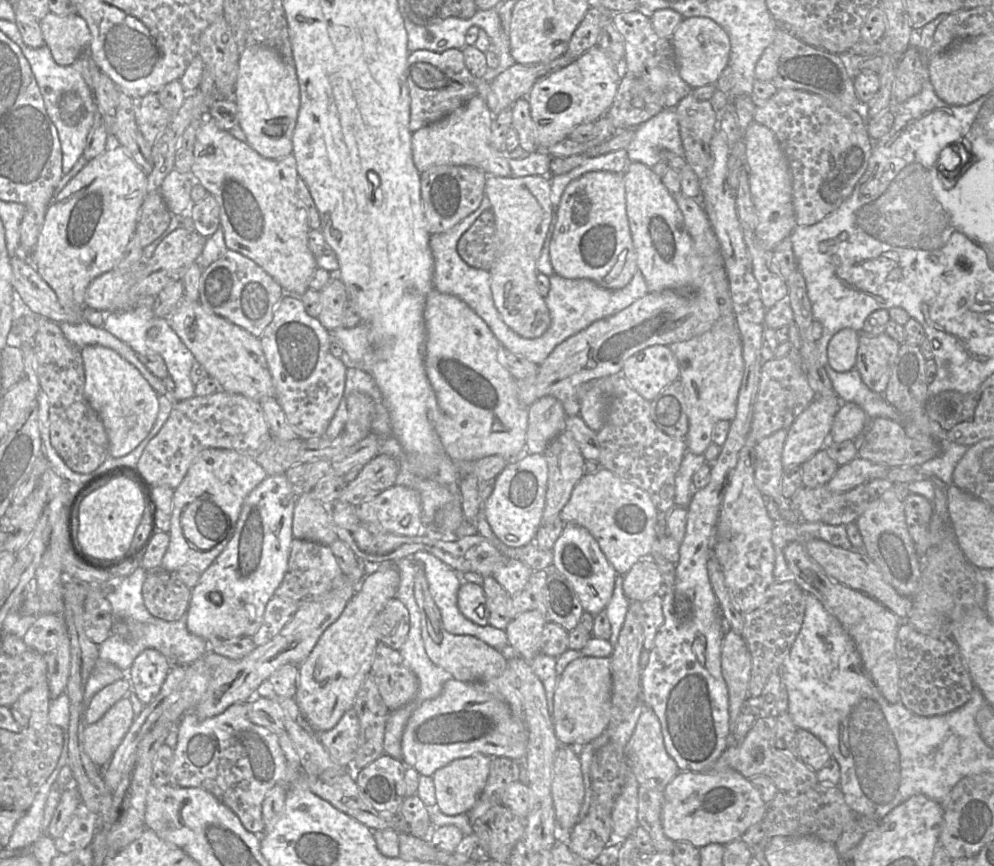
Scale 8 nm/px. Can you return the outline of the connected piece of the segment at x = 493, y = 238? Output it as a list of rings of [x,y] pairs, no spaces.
[[[491,209],[484,210],[462,234],[457,252],[471,267],[489,270],[498,253],[498,238]]]

